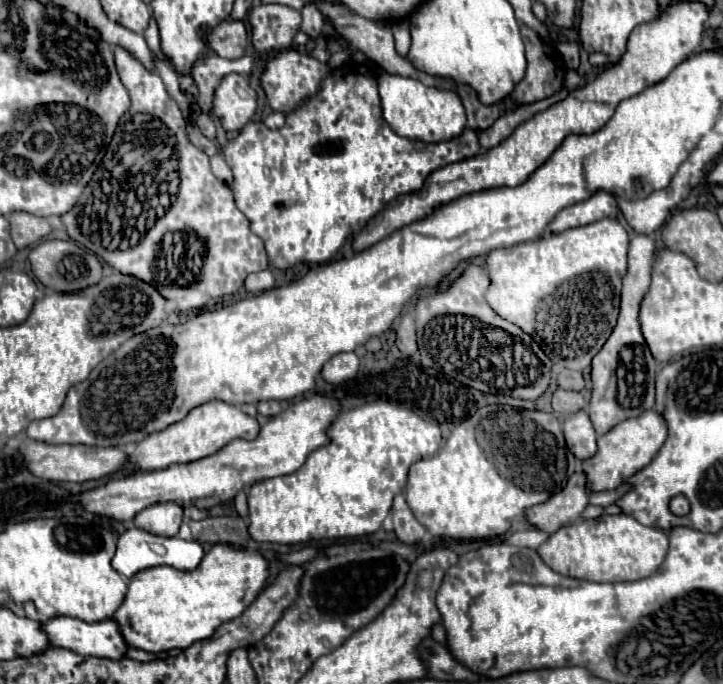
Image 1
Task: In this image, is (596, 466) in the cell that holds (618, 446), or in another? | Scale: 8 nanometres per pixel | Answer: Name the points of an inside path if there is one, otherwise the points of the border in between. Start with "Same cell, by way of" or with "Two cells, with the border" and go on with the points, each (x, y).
Same cell, by way of (611, 462)

